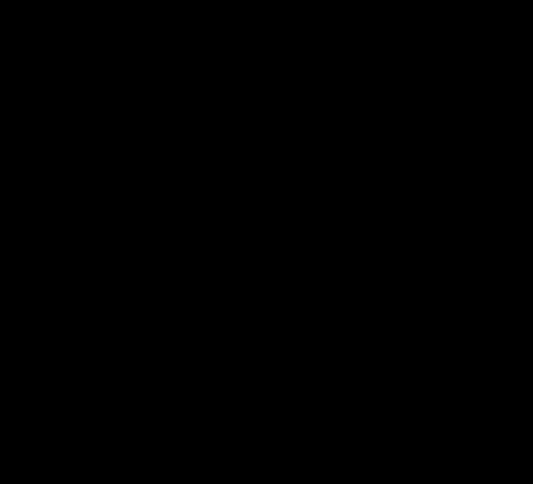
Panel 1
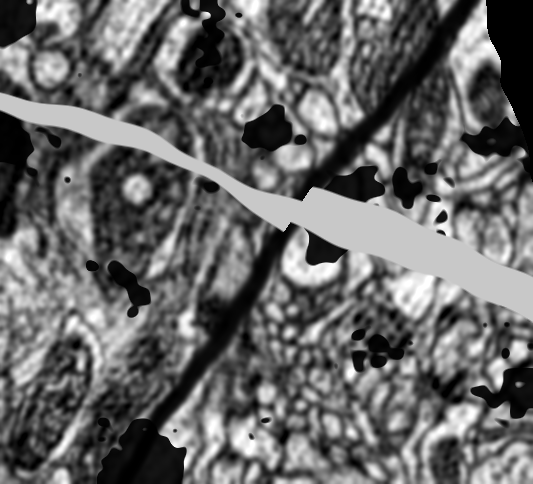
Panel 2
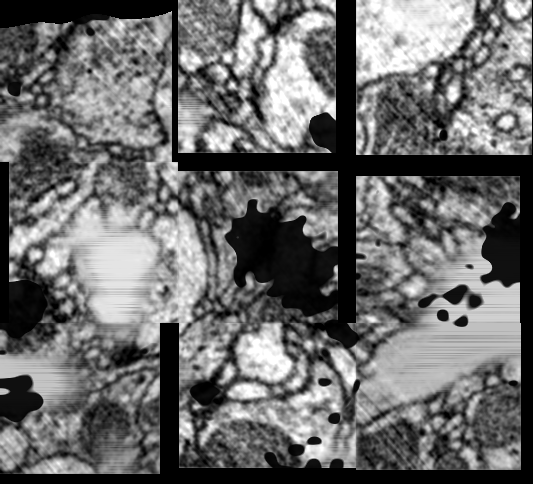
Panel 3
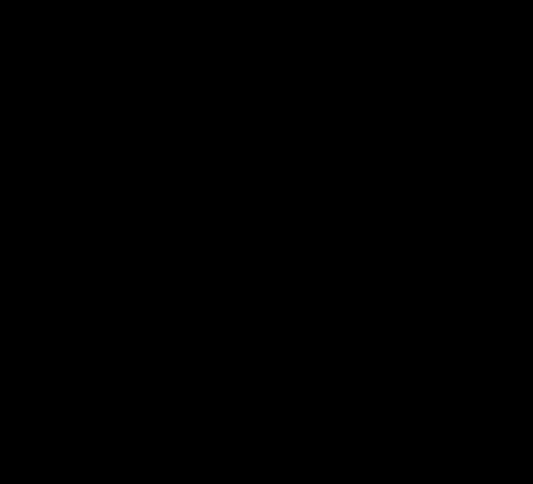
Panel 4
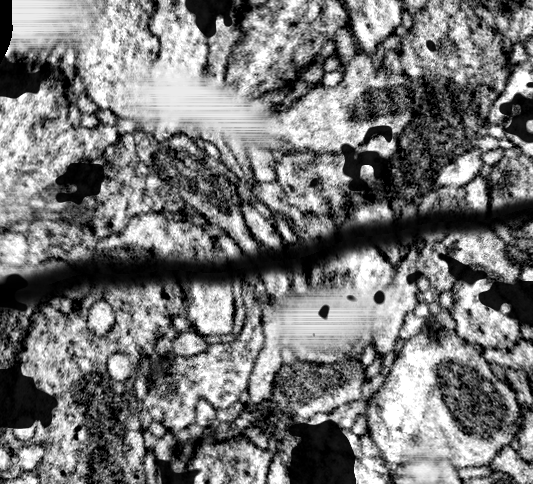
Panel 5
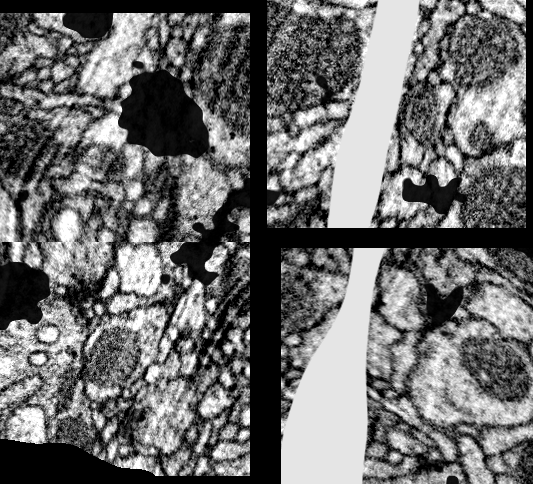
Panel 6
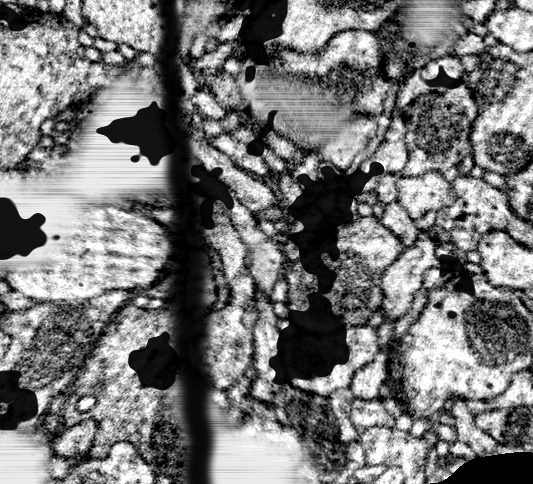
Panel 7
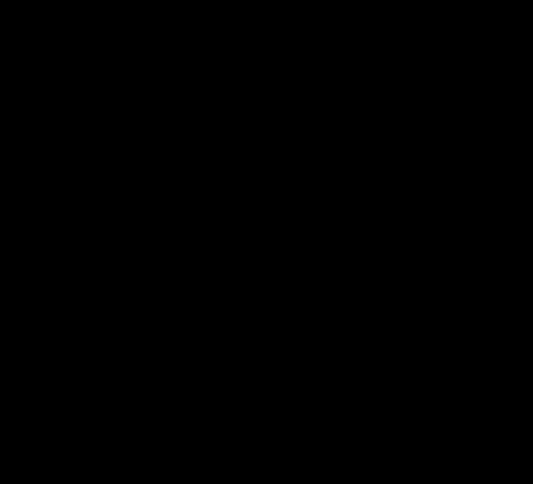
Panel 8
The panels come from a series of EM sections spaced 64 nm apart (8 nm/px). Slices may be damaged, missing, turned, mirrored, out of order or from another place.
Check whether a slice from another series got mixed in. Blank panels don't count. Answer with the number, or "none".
2

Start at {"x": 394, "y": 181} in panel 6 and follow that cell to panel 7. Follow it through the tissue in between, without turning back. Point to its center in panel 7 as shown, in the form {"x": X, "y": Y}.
{"x": 430, "y": 191}

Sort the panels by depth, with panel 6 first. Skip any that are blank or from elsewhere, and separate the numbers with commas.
6, 3, 7, 5

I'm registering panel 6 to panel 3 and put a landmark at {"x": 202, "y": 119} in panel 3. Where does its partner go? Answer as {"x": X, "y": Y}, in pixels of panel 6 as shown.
{"x": 215, "y": 372}

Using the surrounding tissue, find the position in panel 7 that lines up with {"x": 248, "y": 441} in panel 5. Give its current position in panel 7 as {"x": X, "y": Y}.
{"x": 267, "y": 425}

